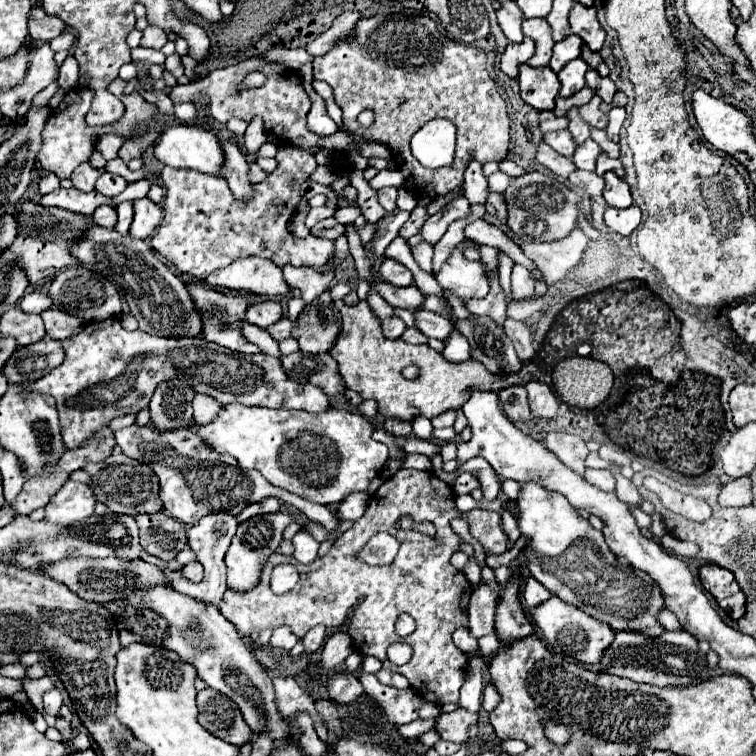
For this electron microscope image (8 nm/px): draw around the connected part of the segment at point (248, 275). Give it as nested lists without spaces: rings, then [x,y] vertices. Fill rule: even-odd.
[[[240,258],[230,266],[216,270],[206,278],[210,286],[224,286],[232,290],[244,290],[262,296],[288,296],[290,298],[290,315],[288,319],[296,322],[296,318],[304,310],[304,302],[300,298],[290,296],[290,286],[286,284],[282,270],[274,266],[270,260],[262,258]]]

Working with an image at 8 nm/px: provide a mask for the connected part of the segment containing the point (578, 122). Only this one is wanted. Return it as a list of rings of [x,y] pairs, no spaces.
[[[570,108],[566,116],[570,118],[570,126],[568,126],[568,130],[572,132],[574,142],[576,142],[576,144],[586,142],[586,138],[590,138],[590,124],[582,120],[582,116],[578,114],[578,108]]]

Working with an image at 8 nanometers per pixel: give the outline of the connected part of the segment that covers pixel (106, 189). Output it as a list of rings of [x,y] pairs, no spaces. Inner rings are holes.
[[[104,172],[98,180],[96,180],[96,190],[104,196],[116,196],[120,194],[124,188],[128,186],[128,182],[118,176],[118,174],[112,174],[112,172]]]

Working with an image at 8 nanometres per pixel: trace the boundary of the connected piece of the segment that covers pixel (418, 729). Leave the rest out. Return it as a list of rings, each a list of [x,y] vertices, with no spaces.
[[[418,718],[414,722],[402,725],[398,728],[398,733],[405,740],[414,740],[420,735],[434,728],[436,724],[436,718],[434,719],[422,719]]]

